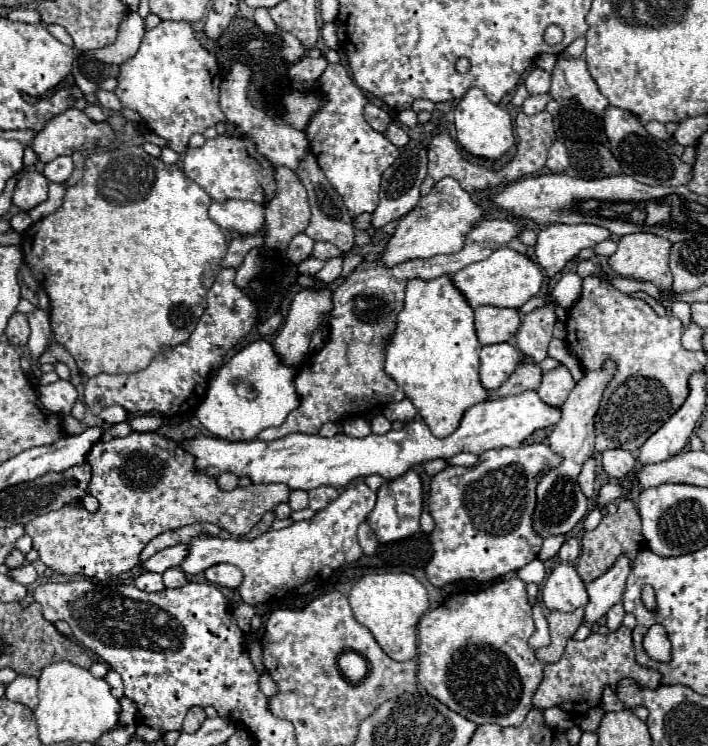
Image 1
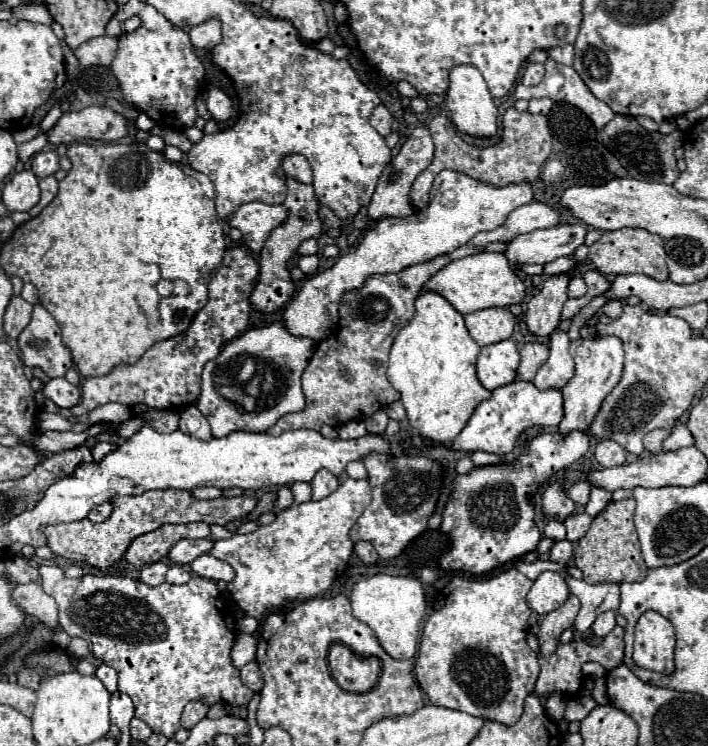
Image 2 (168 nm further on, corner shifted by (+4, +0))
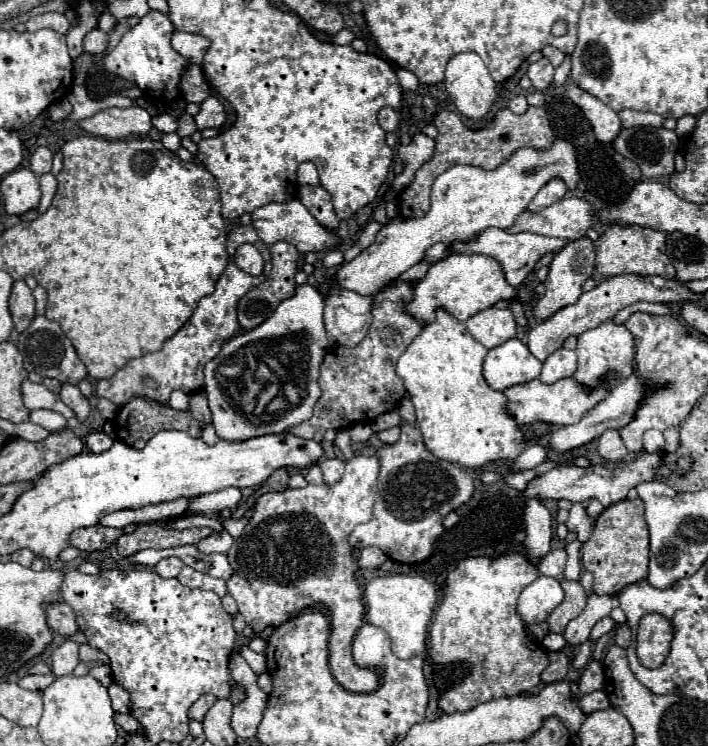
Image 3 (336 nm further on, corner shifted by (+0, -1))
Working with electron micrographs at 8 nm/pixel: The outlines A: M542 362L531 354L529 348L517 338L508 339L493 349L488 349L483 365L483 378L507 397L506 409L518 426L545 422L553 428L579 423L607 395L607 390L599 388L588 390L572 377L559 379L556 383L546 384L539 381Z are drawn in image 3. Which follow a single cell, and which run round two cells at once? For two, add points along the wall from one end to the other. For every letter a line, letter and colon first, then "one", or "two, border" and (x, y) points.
A: two, border (538, 378), (513, 384), (502, 391)

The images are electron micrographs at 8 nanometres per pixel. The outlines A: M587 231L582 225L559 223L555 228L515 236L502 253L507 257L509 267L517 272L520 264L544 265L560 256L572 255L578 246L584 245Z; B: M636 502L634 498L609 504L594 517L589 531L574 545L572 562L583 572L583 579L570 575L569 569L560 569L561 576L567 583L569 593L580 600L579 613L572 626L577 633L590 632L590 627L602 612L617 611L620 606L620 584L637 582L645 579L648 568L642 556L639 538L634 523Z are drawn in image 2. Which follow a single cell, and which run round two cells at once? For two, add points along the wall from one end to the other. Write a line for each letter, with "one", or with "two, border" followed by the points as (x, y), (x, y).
A: one
B: two, border (581, 579), (590, 583), (611, 581), (619, 585)

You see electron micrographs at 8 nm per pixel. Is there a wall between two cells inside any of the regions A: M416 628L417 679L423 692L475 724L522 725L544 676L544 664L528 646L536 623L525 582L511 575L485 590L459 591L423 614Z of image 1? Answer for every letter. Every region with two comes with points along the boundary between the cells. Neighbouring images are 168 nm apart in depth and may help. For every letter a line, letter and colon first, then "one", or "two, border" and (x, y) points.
A: one

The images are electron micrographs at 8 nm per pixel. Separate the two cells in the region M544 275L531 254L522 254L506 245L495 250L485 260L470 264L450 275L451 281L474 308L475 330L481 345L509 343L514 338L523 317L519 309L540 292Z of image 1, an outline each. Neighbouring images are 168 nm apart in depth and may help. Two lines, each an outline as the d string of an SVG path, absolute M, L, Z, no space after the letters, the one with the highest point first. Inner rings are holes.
M505 245L485 260L470 264L450 277L473 308L489 305L520 309L527 300L540 292L544 275L541 266L531 254L522 254Z
M483 305L474 308L474 324L481 345L505 343L519 331L522 315L519 309Z

